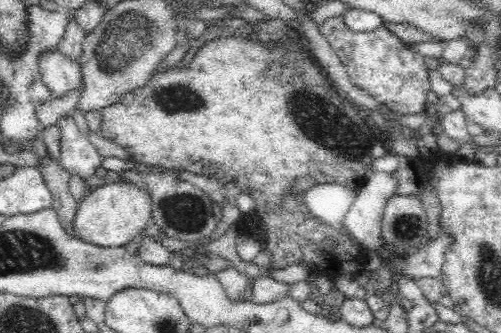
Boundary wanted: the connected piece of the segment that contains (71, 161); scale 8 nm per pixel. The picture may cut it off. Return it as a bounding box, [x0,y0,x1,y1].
[54,116,103,183]

